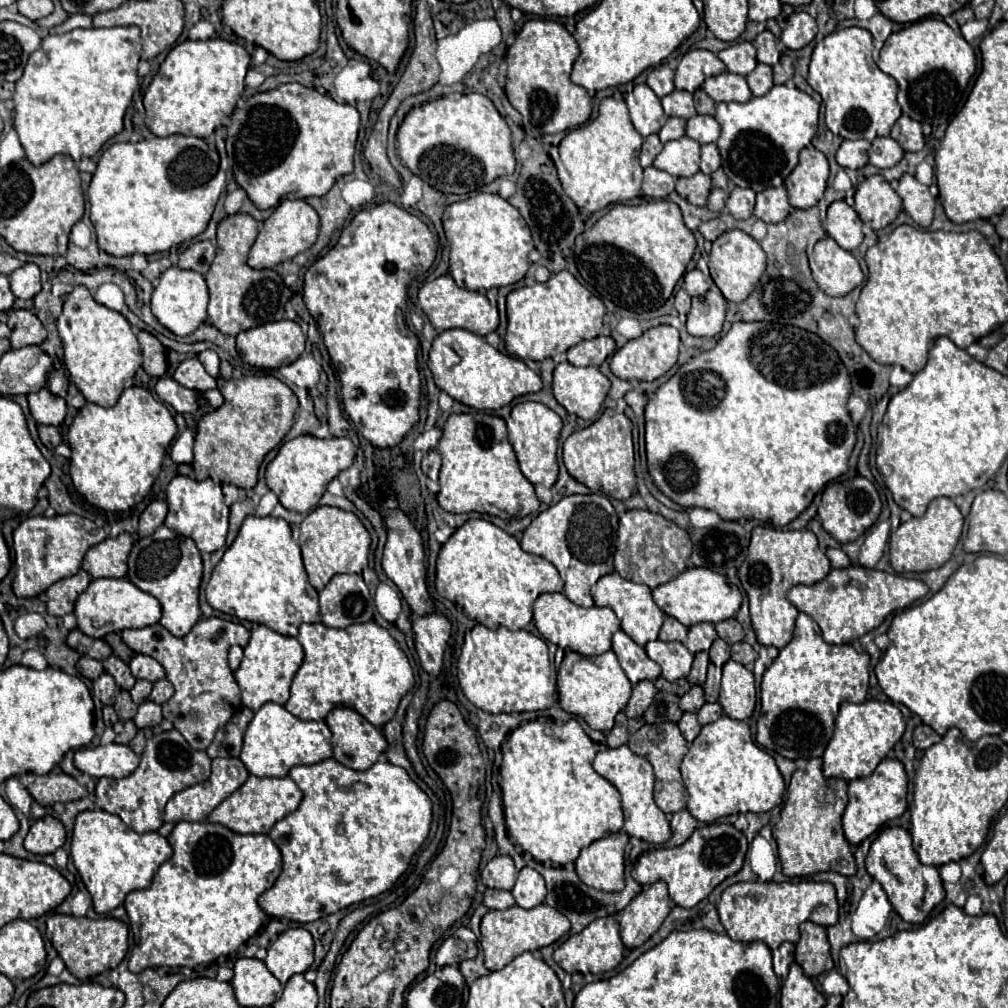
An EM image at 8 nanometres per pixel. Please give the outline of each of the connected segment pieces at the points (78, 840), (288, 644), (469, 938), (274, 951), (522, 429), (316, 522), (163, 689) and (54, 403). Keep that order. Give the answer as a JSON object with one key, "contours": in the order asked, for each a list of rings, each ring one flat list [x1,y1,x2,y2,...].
{"contours":[[[87,810,75,818,71,858,93,898,97,914,107,914,121,906,129,892,149,888,151,876,155,876,157,868,169,860,171,854,173,850,165,836,157,832,137,834,119,816,105,810]],[[257,626,251,632,251,640,245,646,245,658,239,664,239,670,235,672,235,680,241,688,241,700,247,708,257,710,261,704,275,702,275,704,285,704,289,700,289,686,303,662,303,646,291,638,291,636,281,636,275,630,267,626]],[[457,928,437,950,437,966,457,966,467,958,477,956,477,936,469,928]],[[305,928,285,930,269,948,265,964,285,984,291,976,303,974,313,964,313,936]],[[521,402,521,404,513,406,511,416,507,420,509,442,517,454,523,476,531,484,543,484,547,488,551,488,555,484,557,472,559,472,559,468,557,468,557,440,559,440,561,426,563,426,561,418,541,402]],[[319,506,303,518,299,528,298,542,303,554,305,570,315,590,323,590,325,584,335,574,343,574,343,572,361,574,361,570,367,566,371,536,353,512,347,512,335,506]],[[163,678,163,680,157,680,155,682,155,686,153,686,153,692,151,692,151,700,153,702,157,702,157,704,163,704,163,702,167,702,171,696,173,696,173,684,167,680,167,678]],[[41,388,39,392,29,394,29,410,35,422,59,426,65,420,67,406,63,398,51,394,47,388]]]}

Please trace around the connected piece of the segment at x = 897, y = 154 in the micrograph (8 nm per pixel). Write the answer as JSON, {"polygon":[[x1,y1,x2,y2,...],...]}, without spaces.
{"polygon":[[877,136,873,140,871,152,869,152,869,164,877,168,891,168,903,158,903,148,893,140,893,138,883,138]]}

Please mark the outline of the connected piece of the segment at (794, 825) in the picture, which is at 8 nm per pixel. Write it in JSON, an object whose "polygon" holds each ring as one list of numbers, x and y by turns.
{"polygon":[[813,758,807,762,805,770,795,770,785,806,781,810,781,820,773,826,773,838,779,848,779,862,783,874,789,878,811,876,815,872,833,870,843,876,853,876,857,870,853,852,849,842,843,836,841,816,847,806,847,782,839,780,835,790,835,802,825,802,825,776,823,776,823,760]]}

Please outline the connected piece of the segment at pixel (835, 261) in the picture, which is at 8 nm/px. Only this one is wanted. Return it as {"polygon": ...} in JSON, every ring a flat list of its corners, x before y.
{"polygon":[[829,236,815,244,809,265,815,282,829,296,845,296,865,278,855,256]]}

